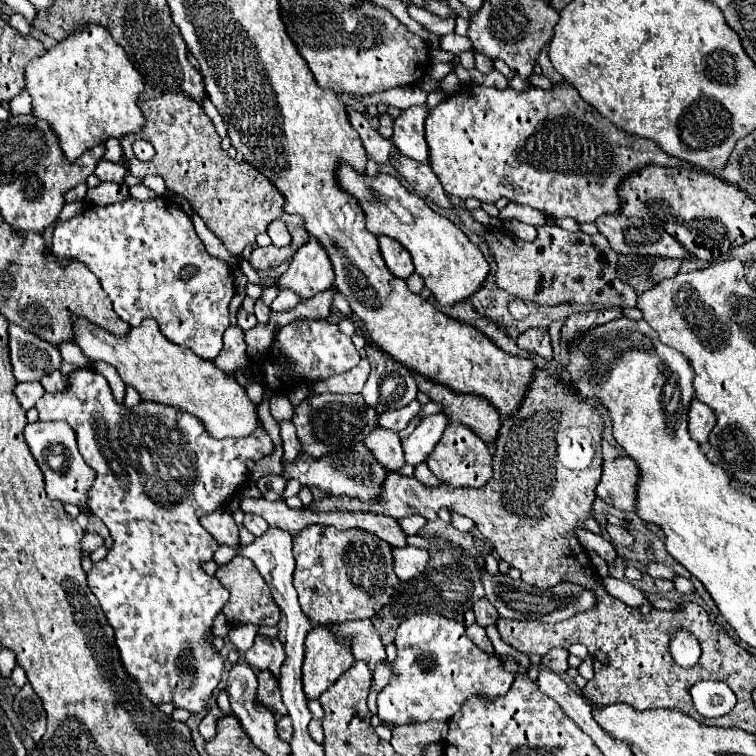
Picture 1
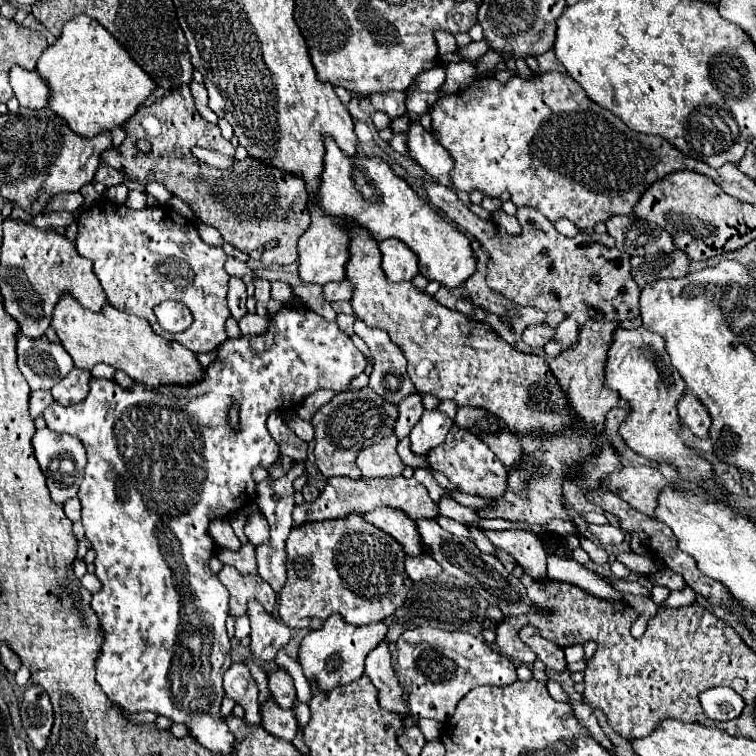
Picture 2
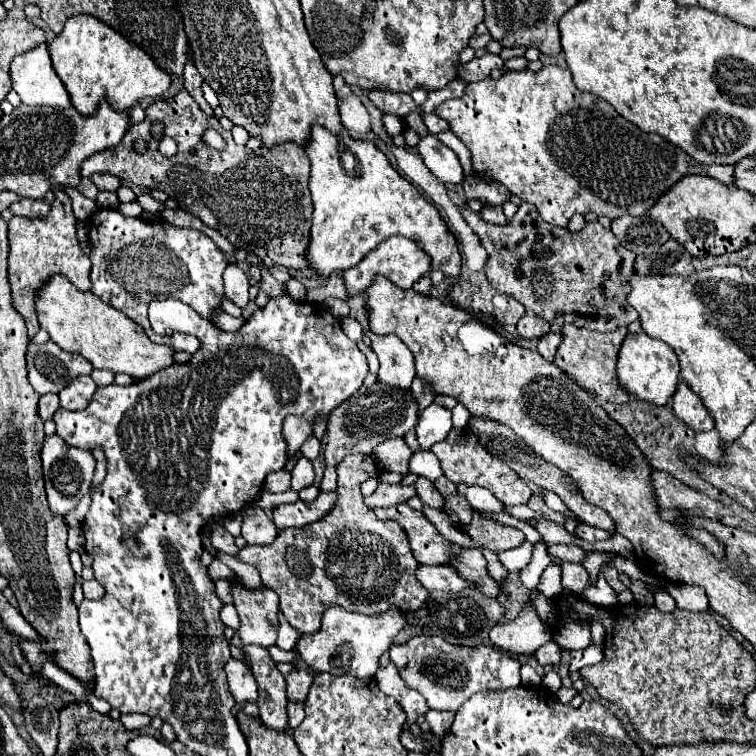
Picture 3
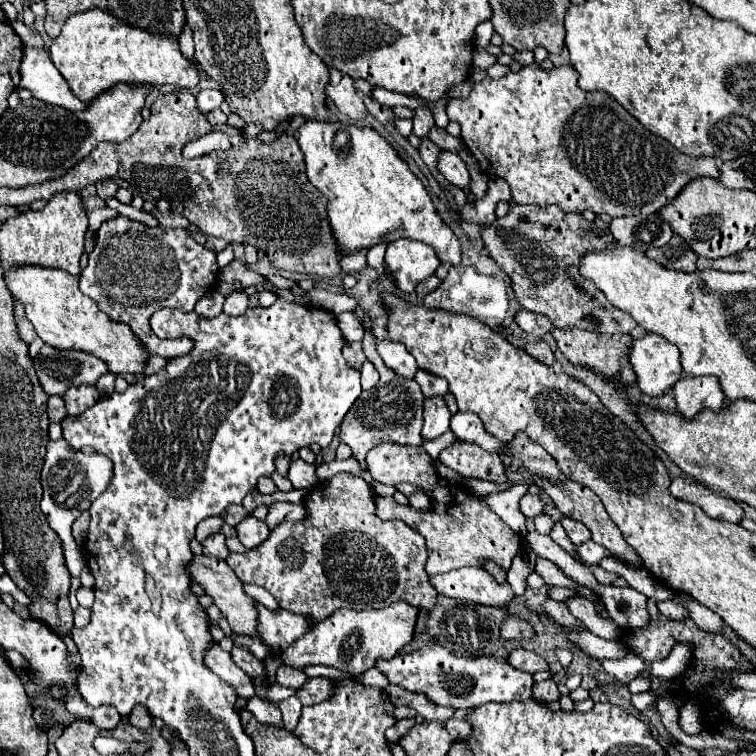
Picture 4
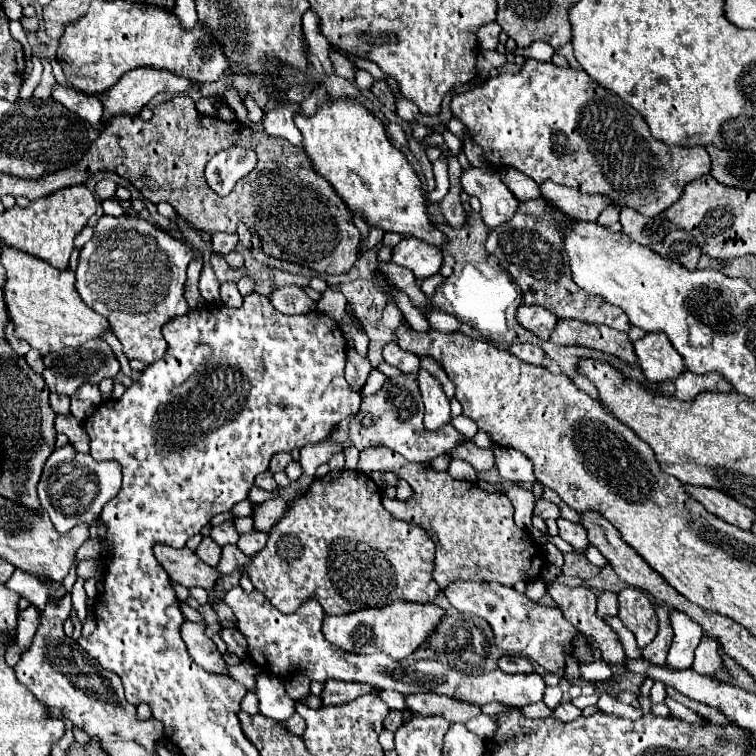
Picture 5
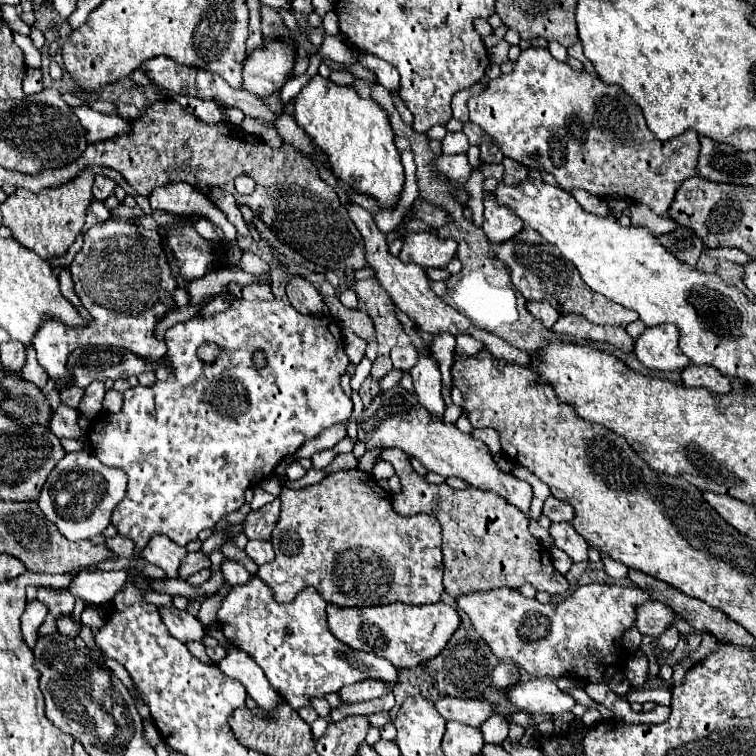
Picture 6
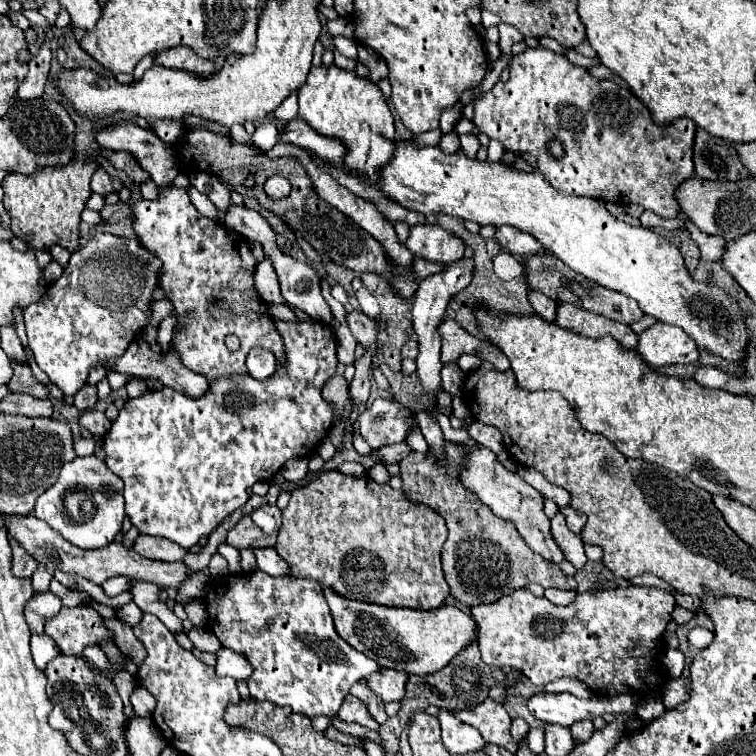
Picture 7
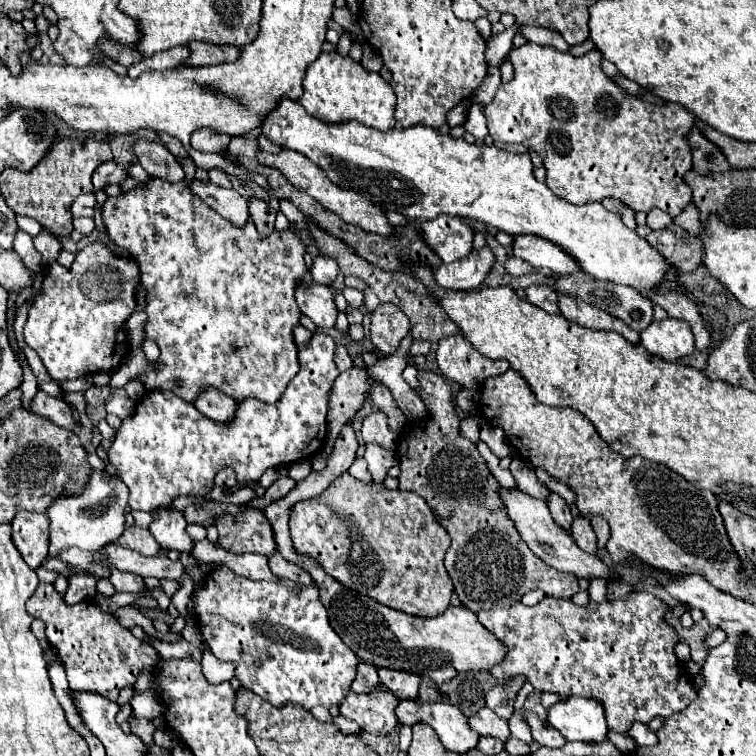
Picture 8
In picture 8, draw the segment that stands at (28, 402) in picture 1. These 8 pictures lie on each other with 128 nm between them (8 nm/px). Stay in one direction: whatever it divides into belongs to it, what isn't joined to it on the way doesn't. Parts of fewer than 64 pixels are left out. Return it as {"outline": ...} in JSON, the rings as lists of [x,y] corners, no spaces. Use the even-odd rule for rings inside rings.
{"outline":[[[106,384],[106,386],[92,386],[90,390],[86,390],[86,402],[88,406],[102,406],[106,404],[106,400],[112,396],[112,388]]]}

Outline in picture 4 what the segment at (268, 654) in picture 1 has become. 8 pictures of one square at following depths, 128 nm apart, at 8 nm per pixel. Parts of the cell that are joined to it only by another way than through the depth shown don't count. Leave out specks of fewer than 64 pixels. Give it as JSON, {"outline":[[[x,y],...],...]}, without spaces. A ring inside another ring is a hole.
{"outline":[[[194,556],[192,562],[186,564],[186,572],[188,572],[192,584],[202,586],[204,592],[214,600],[214,604],[220,608],[222,616],[228,620],[230,628],[236,634],[254,636],[254,620],[256,620],[254,600],[244,594],[242,582],[238,580],[238,576],[234,576],[234,572],[230,570],[230,566],[224,560],[214,560],[214,558],[208,558],[208,556]]]}

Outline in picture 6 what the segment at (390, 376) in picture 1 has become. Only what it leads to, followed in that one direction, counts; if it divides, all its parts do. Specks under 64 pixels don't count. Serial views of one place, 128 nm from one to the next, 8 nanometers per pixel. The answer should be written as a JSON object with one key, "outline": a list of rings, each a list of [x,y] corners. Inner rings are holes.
{"outline":[[[408,344],[408,346],[396,346],[392,352],[390,352],[390,358],[394,362],[394,368],[400,368],[400,370],[410,370],[416,360],[418,360],[418,352],[414,348],[414,344]]]}

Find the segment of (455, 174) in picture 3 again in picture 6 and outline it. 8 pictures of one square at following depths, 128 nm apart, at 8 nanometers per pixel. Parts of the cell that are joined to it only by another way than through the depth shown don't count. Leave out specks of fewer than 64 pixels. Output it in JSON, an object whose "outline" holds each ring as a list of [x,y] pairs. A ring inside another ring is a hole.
{"outline":[[[494,176],[486,178],[484,182],[484,194],[486,194],[486,200],[484,200],[484,232],[488,236],[488,240],[498,246],[514,236],[518,236],[522,230],[524,230],[524,224],[522,220],[518,220],[518,216],[514,216],[512,212],[506,212],[506,208],[494,204],[494,198],[490,196],[490,190],[496,188],[498,180]]]}

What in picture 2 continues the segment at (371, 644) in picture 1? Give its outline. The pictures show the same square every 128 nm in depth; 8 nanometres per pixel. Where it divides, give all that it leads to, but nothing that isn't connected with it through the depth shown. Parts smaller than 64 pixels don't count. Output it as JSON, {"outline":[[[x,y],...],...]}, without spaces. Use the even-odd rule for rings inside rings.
{"outline":[[[380,644],[374,652],[370,652],[370,658],[366,658],[366,676],[380,690],[382,708],[400,712],[406,718],[410,716],[410,708],[404,698],[404,690],[398,682],[398,676],[392,668],[390,650],[386,644]]]}

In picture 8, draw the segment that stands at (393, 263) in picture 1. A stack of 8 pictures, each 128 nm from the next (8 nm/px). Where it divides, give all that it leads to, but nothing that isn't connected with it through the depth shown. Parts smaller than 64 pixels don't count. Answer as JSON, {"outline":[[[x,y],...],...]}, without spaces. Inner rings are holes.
{"outline":[[[438,216],[418,222],[418,228],[444,264],[462,260],[474,248],[474,230],[462,216]]]}

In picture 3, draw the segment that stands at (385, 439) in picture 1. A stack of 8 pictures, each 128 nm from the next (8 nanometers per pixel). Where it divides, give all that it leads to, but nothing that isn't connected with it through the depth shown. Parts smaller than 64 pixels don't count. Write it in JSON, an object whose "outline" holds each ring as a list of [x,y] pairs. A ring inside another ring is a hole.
{"outline":[[[370,454],[346,456],[338,464],[336,504],[322,520],[316,520],[302,528],[284,528],[278,532],[272,544],[246,546],[236,554],[240,562],[252,564],[258,570],[262,584],[276,590],[276,594],[280,596],[280,610],[284,612],[286,620],[302,634],[316,632],[320,628],[322,614],[332,606],[342,606],[344,610],[362,614],[380,614],[392,606],[410,612],[420,610],[430,598],[428,590],[422,588],[422,582],[416,578],[416,570],[420,564],[412,554],[404,528],[398,522],[378,520],[376,514],[362,500],[360,484],[372,476],[380,476],[380,468],[374,464],[374,458]]]}

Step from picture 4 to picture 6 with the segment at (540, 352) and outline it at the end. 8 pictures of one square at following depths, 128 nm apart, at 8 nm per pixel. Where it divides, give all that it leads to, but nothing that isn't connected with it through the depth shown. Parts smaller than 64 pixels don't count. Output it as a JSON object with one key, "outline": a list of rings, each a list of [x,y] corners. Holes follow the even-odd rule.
{"outline":[[[350,200],[348,204],[344,204],[344,206],[346,206],[346,210],[348,210],[352,222],[356,224],[356,228],[360,230],[360,234],[362,234],[362,238],[364,238],[368,264],[370,264],[370,268],[376,270],[378,282],[380,282],[382,288],[388,292],[388,296],[392,298],[392,302],[394,302],[406,316],[410,316],[424,332],[428,332],[428,334],[432,334],[432,336],[438,336],[438,334],[442,334],[442,332],[448,332],[448,334],[452,334],[454,338],[456,338],[456,336],[462,336],[462,334],[464,334],[464,336],[472,336],[474,340],[482,342],[482,344],[486,346],[486,350],[488,350],[494,358],[502,360],[502,364],[520,364],[520,366],[524,366],[524,364],[530,362],[530,354],[526,354],[526,352],[522,352],[522,350],[518,350],[518,348],[514,348],[514,346],[502,342],[500,338],[488,334],[486,330],[474,328],[474,326],[466,320],[466,316],[462,316],[458,310],[454,310],[452,306],[448,306],[446,302],[442,302],[442,300],[432,292],[430,280],[426,278],[426,274],[422,272],[422,268],[420,268],[418,264],[406,264],[406,262],[402,262],[398,256],[392,256],[392,254],[388,252],[386,232],[378,230],[378,226],[376,226],[376,222],[374,222],[374,216],[372,216],[368,210],[360,208],[360,206],[354,204],[352,200]]]}

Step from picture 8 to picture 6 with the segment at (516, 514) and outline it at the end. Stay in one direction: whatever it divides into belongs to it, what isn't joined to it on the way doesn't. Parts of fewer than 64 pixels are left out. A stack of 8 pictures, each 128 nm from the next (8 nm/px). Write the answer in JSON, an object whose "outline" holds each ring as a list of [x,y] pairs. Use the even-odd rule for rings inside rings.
{"outline":[[[402,386],[380,392],[372,400],[372,404],[362,412],[362,416],[358,418],[358,440],[364,442],[366,448],[396,446],[404,450],[408,456],[418,458],[426,466],[426,470],[432,470],[442,476],[462,478],[470,488],[476,490],[494,492],[508,504],[524,512],[528,520],[532,520],[530,516],[530,502],[534,496],[532,486],[524,480],[514,478],[512,474],[502,472],[482,440],[474,440],[470,434],[460,432],[454,424],[446,424],[438,418],[432,418],[432,414],[428,414],[428,410],[422,408],[422,404],[416,400],[416,396],[406,392]]]}

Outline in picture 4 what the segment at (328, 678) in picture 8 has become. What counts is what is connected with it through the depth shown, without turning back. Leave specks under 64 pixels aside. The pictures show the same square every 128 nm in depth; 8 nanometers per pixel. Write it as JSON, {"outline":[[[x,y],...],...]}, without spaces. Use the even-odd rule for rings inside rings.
{"outline":[[[256,604],[256,610],[258,638],[270,648],[274,656],[280,656],[290,644],[294,644],[314,626],[310,616],[298,616],[288,610],[268,610],[262,604]],[[428,644],[412,654],[398,654],[392,660],[376,660],[374,668],[378,668],[388,678],[390,684],[398,684],[406,690],[426,694],[436,704],[450,706],[450,708],[476,708],[486,702],[514,702],[514,700],[524,702],[532,698],[532,686],[534,686],[532,674],[510,668],[510,664],[506,664],[504,658],[462,658],[438,644]]]}

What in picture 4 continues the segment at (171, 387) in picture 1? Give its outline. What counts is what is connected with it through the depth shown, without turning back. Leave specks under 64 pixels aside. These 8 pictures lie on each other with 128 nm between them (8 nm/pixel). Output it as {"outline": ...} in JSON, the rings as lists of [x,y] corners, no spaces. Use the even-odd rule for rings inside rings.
{"outline":[[[12,266],[6,270],[8,290],[14,300],[24,304],[26,318],[32,322],[38,338],[58,350],[82,350],[106,360],[112,374],[142,374],[148,356],[142,352],[138,338],[122,322],[110,320],[98,310],[94,300],[78,290],[79,279],[56,268]]]}

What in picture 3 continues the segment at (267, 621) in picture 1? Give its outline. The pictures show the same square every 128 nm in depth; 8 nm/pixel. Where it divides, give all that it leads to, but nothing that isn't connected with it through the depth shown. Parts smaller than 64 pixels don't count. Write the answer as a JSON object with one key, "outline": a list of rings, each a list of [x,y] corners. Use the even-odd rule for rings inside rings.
{"outline":[[[218,580],[218,582],[214,582],[214,588],[216,588],[216,594],[218,594],[218,598],[220,598],[222,604],[230,604],[230,602],[232,602],[228,580]]]}

